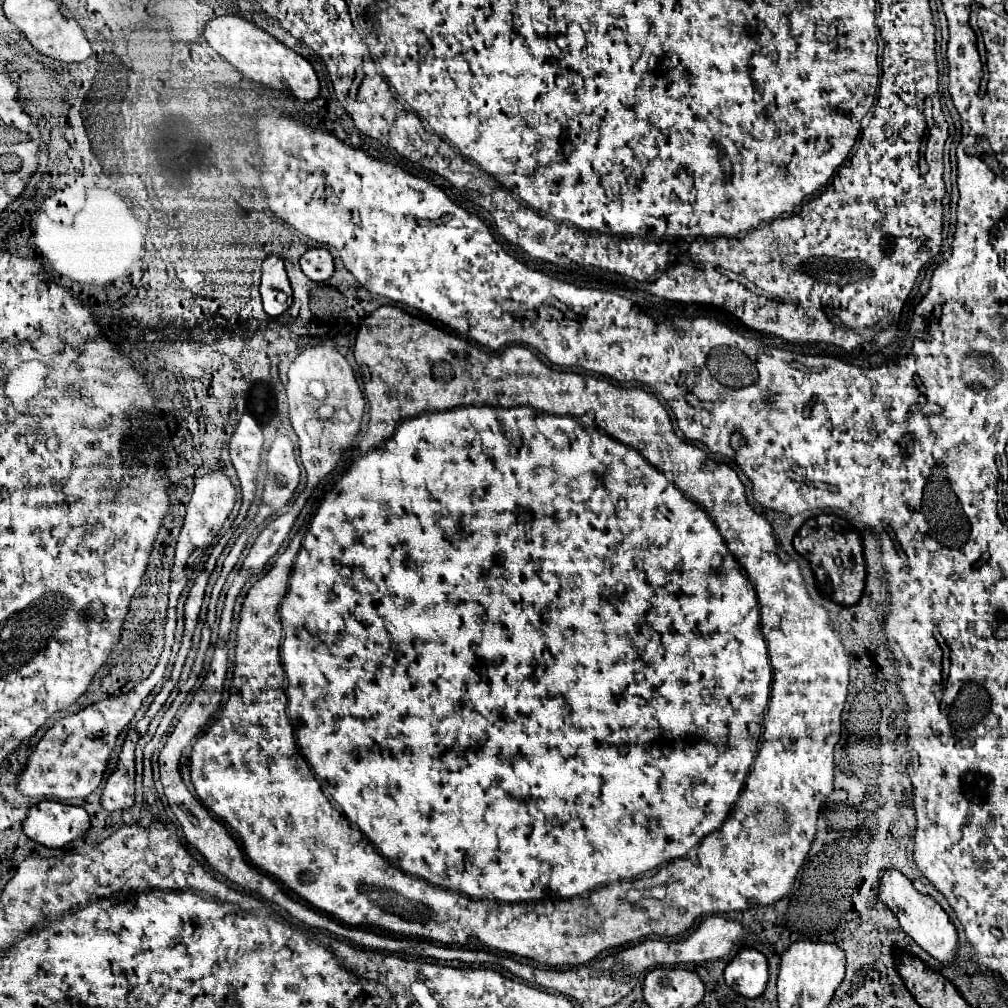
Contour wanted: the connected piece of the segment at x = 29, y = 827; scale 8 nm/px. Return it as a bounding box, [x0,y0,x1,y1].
[25,800,89,848]

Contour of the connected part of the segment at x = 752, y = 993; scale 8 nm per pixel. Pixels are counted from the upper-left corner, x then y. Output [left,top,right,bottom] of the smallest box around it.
[725,948,767,998]

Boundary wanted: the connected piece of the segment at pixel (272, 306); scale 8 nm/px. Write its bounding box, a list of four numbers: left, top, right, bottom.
[261,254,293,318]

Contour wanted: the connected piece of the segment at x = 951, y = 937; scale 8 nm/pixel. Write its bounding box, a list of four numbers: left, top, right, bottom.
[877,870,957,964]

